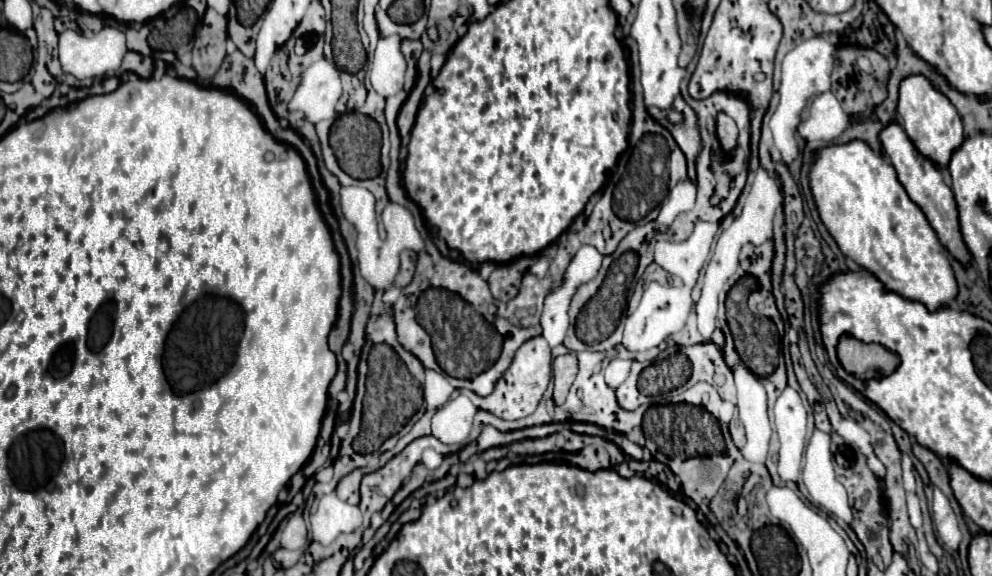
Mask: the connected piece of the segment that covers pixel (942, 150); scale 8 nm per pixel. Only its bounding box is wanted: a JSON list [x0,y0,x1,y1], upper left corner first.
[898,76,964,170]

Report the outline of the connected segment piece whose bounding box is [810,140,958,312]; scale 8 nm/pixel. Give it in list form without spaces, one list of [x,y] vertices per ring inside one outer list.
[[[860,140],[822,148],[810,170],[810,188],[820,218],[844,256],[876,276],[888,290],[922,302],[930,312],[946,308],[958,296],[950,256],[924,212],[908,198],[896,170]]]

